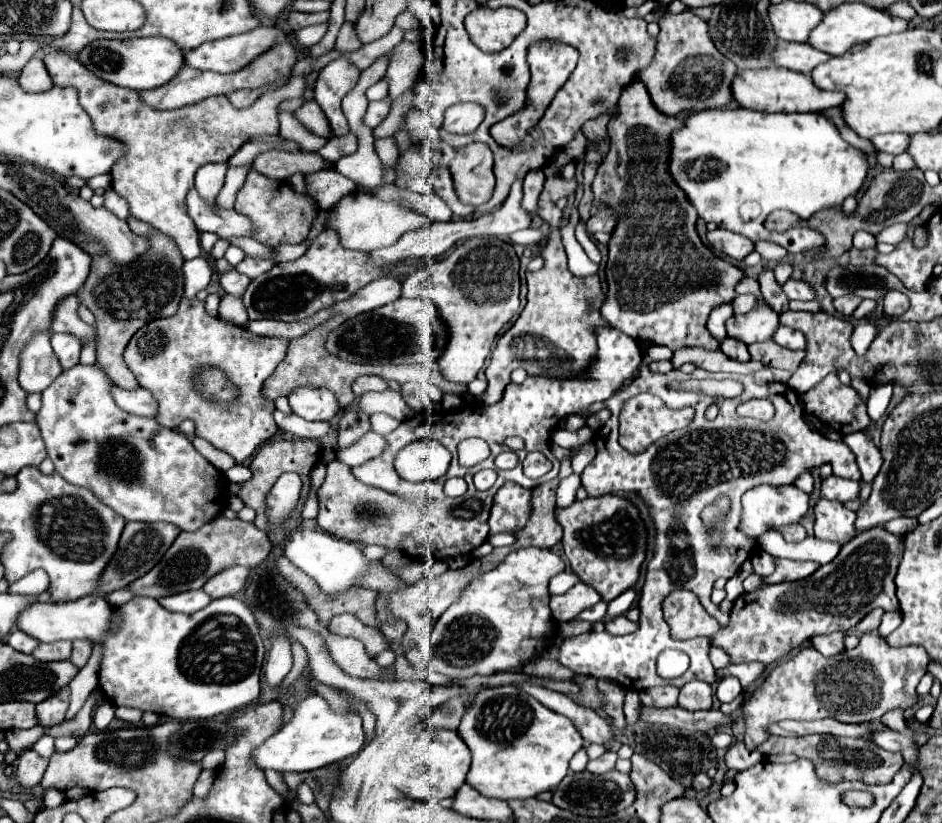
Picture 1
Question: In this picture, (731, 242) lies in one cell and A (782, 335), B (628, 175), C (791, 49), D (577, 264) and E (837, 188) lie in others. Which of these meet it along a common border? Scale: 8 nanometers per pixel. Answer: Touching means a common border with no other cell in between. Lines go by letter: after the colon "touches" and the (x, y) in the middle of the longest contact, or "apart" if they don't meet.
A: apart
B: touches (722, 255)
C: apart
D: apart
E: touches (737, 232)

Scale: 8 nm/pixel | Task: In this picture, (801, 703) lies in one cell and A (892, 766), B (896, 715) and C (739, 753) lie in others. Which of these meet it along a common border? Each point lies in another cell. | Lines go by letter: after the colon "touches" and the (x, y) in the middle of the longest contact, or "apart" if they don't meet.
A: touches (762, 742)
B: touches (890, 709)
C: touches (746, 745)

